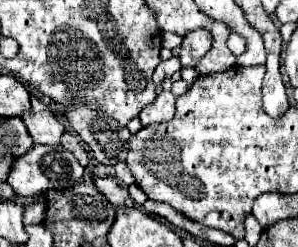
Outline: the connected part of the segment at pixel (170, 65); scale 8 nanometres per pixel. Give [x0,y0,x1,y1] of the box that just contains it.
[152,56,182,86]

